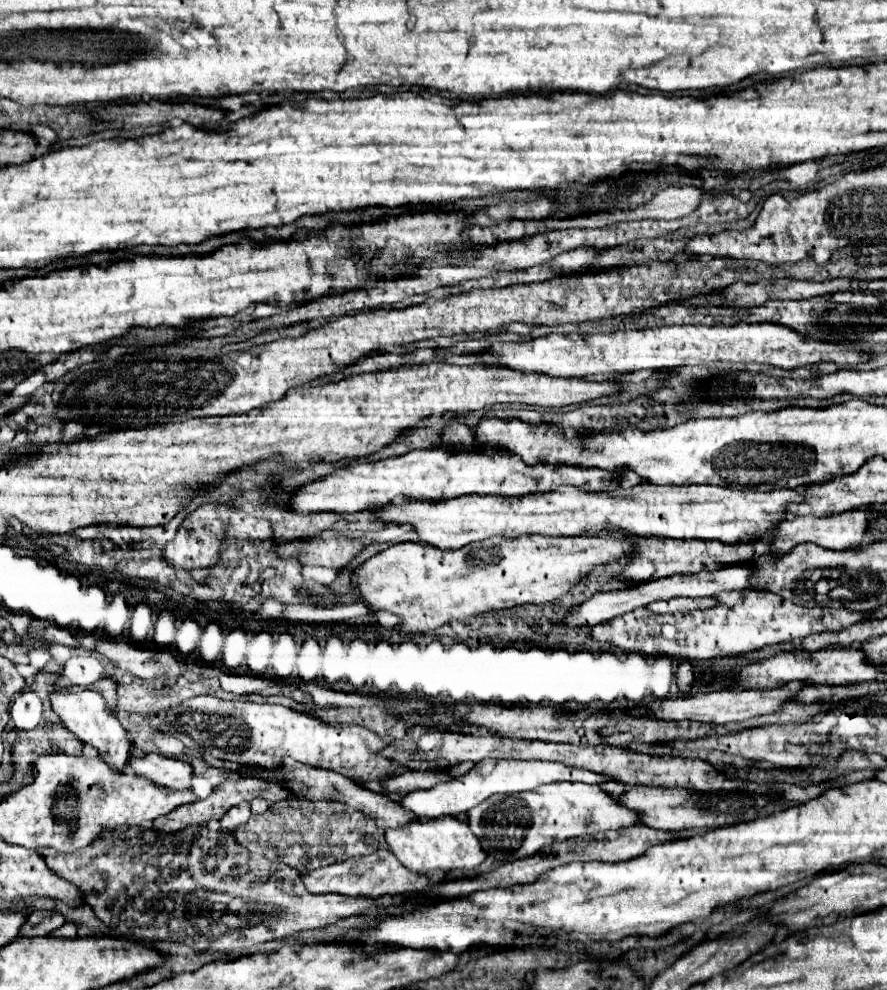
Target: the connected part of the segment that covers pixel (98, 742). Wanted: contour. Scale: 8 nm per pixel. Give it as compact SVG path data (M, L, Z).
M84 690L84 692L76 692L76 694L52 694L52 708L54 712L60 716L60 720L64 722L64 726L82 742L92 746L102 760L116 772L122 772L124 766L130 760L130 750L132 750L132 740L128 738L128 732L122 728L122 724L118 722L118 718L106 710L104 698L98 692L92 690Z

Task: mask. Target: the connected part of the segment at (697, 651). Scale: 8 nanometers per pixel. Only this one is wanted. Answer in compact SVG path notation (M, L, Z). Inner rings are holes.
M744 590L744 592L728 592L720 594L718 598L720 606L708 608L708 610L694 610L694 612L684 612L684 614L654 614L648 608L632 610L620 618L612 618L608 622L596 624L592 628L592 640L616 646L624 652L640 652L646 656L670 656L670 658L680 658L680 660L710 660L718 656L740 656L746 652L762 650L764 646L772 644L782 644L782 642L800 642L810 634L820 634L820 632L840 632L844 628L850 628L852 624L862 622L868 618L868 612L850 612L844 608L804 608L796 606L794 602L788 602L780 598L778 594L772 594L768 590L756 592L756 590Z

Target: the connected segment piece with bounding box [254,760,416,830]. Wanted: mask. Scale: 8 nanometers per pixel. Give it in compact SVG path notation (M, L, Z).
M284 762L282 768L278 770L268 770L266 774L254 774L258 778L276 778L280 782L284 782L284 786L292 786L292 790L296 790L298 798L306 798L306 800L334 800L334 802L342 802L348 804L360 812L364 812L366 816L374 818L378 828L398 828L404 824L410 824L412 820L416 820L416 816L406 810L404 806L400 806L400 802L392 802L388 796L384 794L376 794L364 786L358 786L356 782L352 782L350 778L344 778L342 774L332 774L330 770L312 770L310 766L296 766L296 762Z

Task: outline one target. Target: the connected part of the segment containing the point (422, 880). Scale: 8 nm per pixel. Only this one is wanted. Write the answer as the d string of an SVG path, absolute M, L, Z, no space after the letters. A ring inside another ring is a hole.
M376 850L370 856L360 856L360 858L348 858L344 862L312 870L302 876L304 886L312 894L324 894L324 892L336 892L344 896L366 896L366 898L380 898L380 896L402 896L402 894L412 894L420 892L422 888L434 884L426 876L412 874L400 866L400 860L390 852L390 850ZM360 862L360 864L352 864Z

